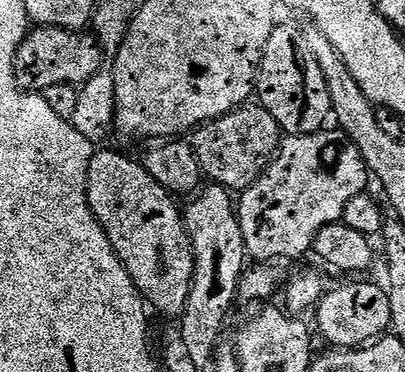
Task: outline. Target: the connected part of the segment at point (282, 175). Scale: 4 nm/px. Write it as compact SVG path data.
M322 130L306 136L286 135L281 141L276 156L269 162L265 173L251 187L240 193L235 211L241 223L245 239L245 251L257 262L280 262L293 260L312 249L319 230L328 224L336 224L344 217L347 202L366 191L365 183L371 180L371 173L361 152L344 132Z

